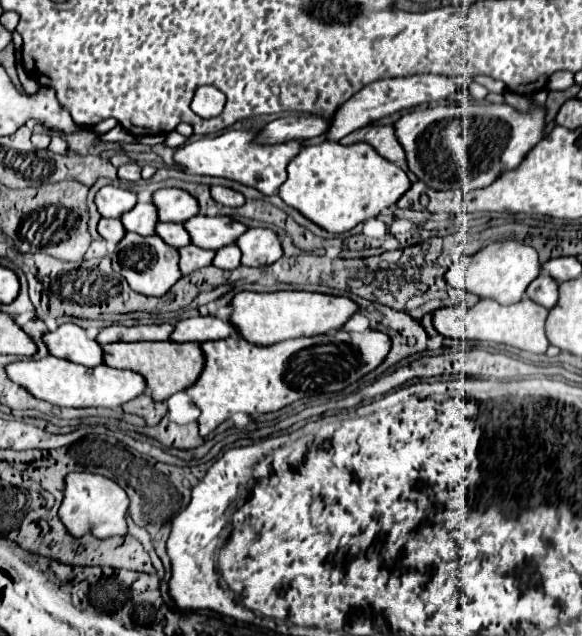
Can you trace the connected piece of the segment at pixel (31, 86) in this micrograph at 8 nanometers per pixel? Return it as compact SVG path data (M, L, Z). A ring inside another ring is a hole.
M21 61L17 63L17 73L19 73L19 79L21 79L21 83L23 83L23 89L25 89L29 95L37 93L39 83L35 83L33 77L27 77L27 73L23 73L23 65L21 65Z

